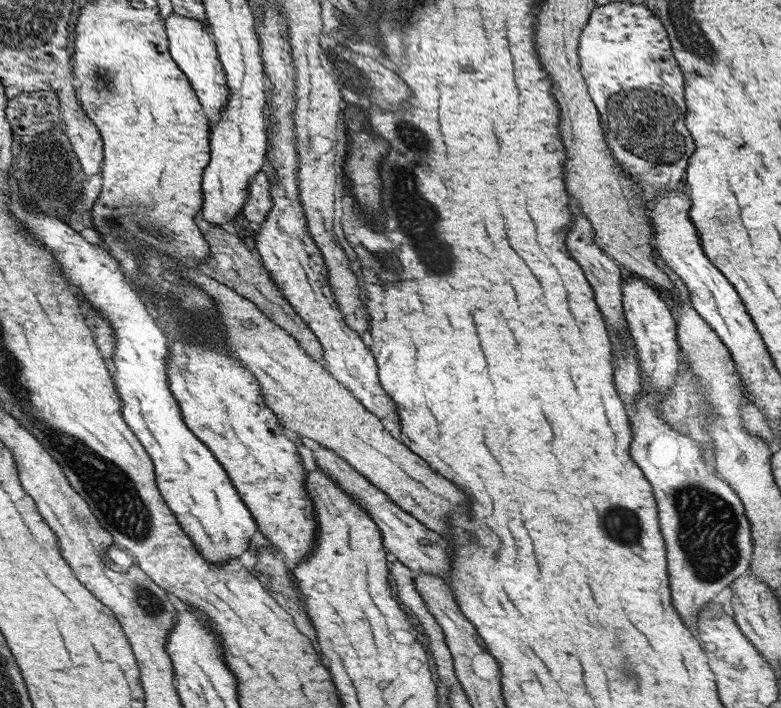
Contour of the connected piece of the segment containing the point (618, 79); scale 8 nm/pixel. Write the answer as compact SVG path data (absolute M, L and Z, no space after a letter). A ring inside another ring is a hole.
M609 2L594 6L579 34L578 63L589 98L599 113L605 143L621 171L625 171L637 183L635 195L646 200L643 202L645 214L649 214L653 209L655 189L675 189L695 150L693 138L684 125L687 109L683 74L673 58L663 24L644 3Z

